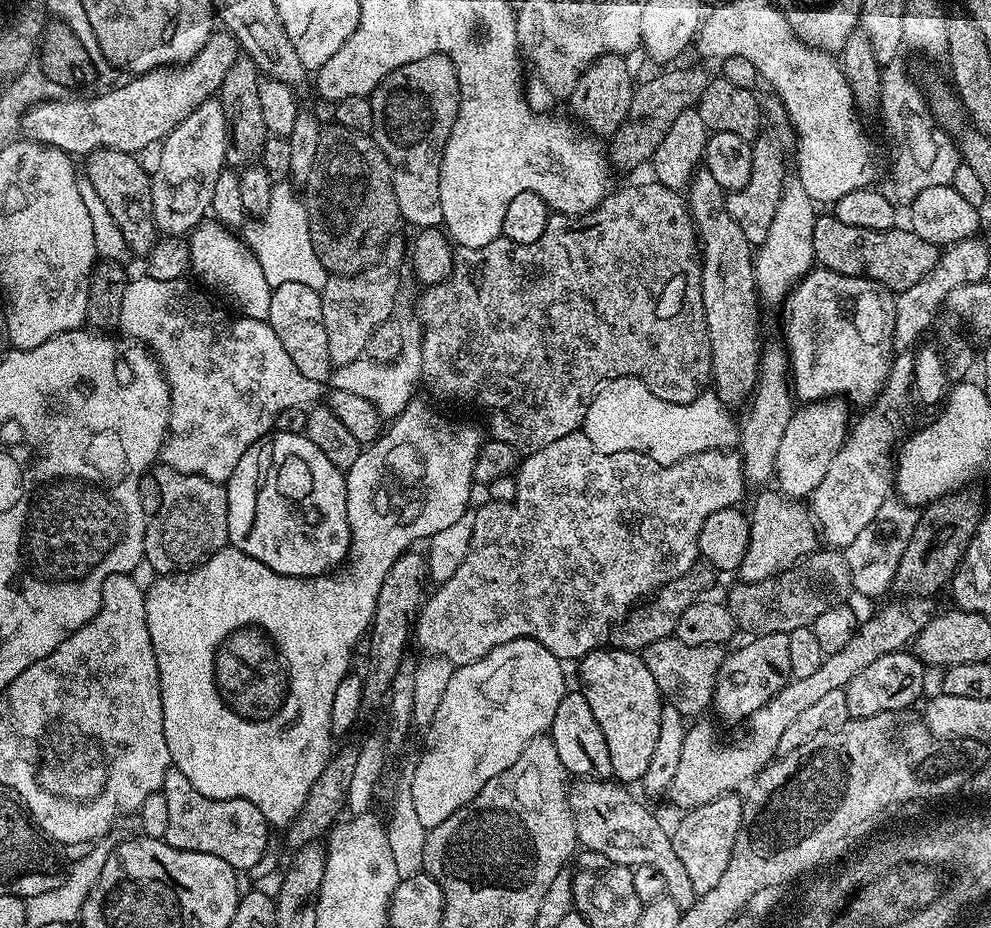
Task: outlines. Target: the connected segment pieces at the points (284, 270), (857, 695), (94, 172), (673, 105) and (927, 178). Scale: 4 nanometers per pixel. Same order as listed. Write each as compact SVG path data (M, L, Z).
M289 181L273 185L266 214L249 221L242 230L245 244L258 258L263 277L272 288L287 282L308 286L308 280L304 280L304 232L310 232L309 214L303 199L294 191L295 187Z
M908 650L882 654L882 658L874 658L870 666L866 666L859 674L854 674L844 687L846 694L846 710L853 720L870 718L874 714L902 712L913 707L916 699L924 696L922 678L926 665L919 656Z
M99 148L83 161L82 170L86 179L94 186L95 193L102 198L106 210L110 210L114 222L118 222L118 228L122 230L122 236L126 238L129 253L137 252L140 258L144 258L156 245L158 233L152 213L152 177L149 169L144 169L136 160L139 159L131 152Z
M680 66L660 70L657 76L650 77L645 84L635 85L628 117L610 140L610 164L613 169L621 168L624 172L632 172L643 164L645 167L658 150L658 146L662 146L666 130L674 126L674 118L678 118L678 114L695 109L702 94L706 94L706 86L710 79L710 73L706 69L676 67Z
M885 75L880 81L880 108L884 112L884 128L896 147L896 161L892 164L892 184L896 187L894 196L901 205L911 205L922 194L922 190L930 190L930 186L942 186L951 184L954 178L955 168L962 163L955 139L937 124L929 108L929 102L925 93L920 93L916 84L911 84L904 76Z

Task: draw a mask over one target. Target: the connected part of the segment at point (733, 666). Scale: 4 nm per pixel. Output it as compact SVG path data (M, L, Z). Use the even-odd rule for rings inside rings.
M775 632L765 636L753 635L749 644L729 651L716 679L712 695L714 712L728 720L747 721L766 702L770 702L792 679L790 674L790 638L787 632Z

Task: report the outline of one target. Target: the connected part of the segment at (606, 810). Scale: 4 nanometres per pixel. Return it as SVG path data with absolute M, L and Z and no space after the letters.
M576 778L568 789L568 801L576 827L576 839L587 851L606 854L610 862L629 866L654 866L654 870L666 878L667 895L678 902L681 910L694 906L697 892L686 874L686 866L678 854L674 854L669 829L656 821L656 816L640 800L635 800L620 782L606 780L585 780Z

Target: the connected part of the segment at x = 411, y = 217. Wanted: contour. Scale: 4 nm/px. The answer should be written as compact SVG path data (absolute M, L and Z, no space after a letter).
M430 54L426 58L418 58L418 62L406 62L406 66L398 66L390 74L386 74L386 78L382 78L380 85L372 91L370 99L374 110L371 135L392 167L394 198L398 202L401 221L405 225L413 224L413 229L416 230L441 227L444 222L440 201L442 154L446 150L450 130L454 130L460 109L460 87L454 62L450 62L450 58L442 54Z

